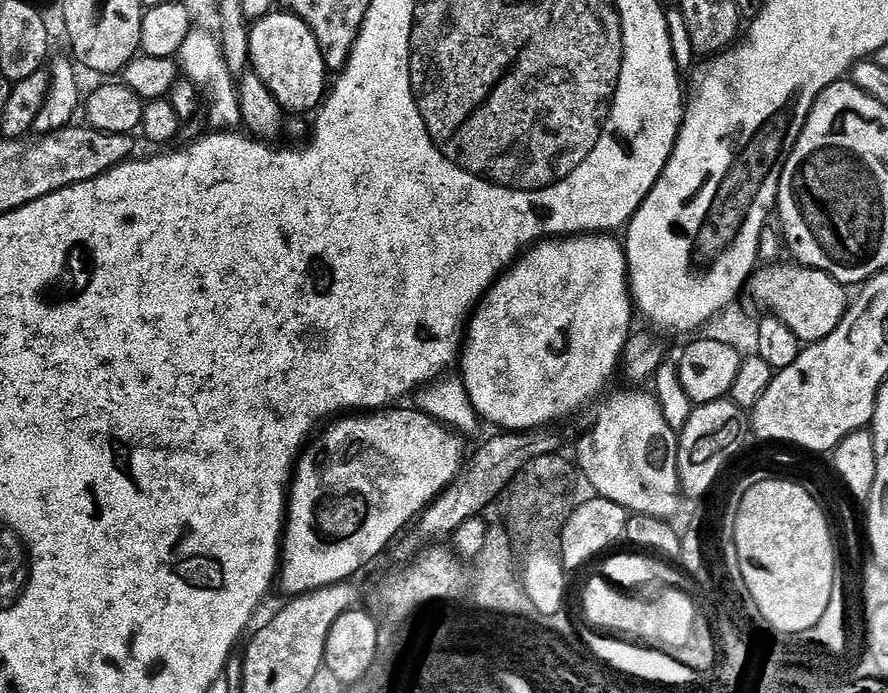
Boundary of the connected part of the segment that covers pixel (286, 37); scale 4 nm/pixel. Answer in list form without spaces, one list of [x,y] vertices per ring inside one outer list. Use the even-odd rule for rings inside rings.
[[[272,10],[261,15],[249,31],[249,54],[251,71],[266,84],[270,94],[285,109],[312,108],[321,103],[324,92],[324,55],[318,46],[318,38],[306,26],[300,16],[287,10]]]

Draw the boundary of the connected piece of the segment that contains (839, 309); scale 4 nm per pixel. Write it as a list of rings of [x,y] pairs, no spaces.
[[[799,262],[791,263],[768,268],[765,272],[757,271],[750,288],[756,291],[756,296],[762,303],[772,306],[771,311],[782,322],[786,322],[786,326],[790,326],[790,330],[800,341],[815,342],[826,338],[836,329],[848,309],[850,296],[844,293],[847,292],[845,285],[828,272],[805,268]]]

